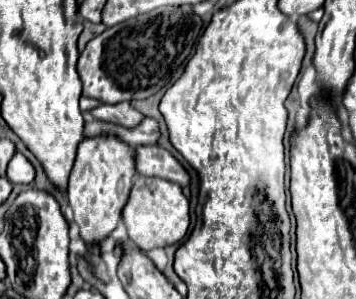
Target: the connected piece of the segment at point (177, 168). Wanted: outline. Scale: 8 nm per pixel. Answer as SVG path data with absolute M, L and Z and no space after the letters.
M137 146L137 172L175 182L179 186L191 184L191 176L181 162L161 146Z

